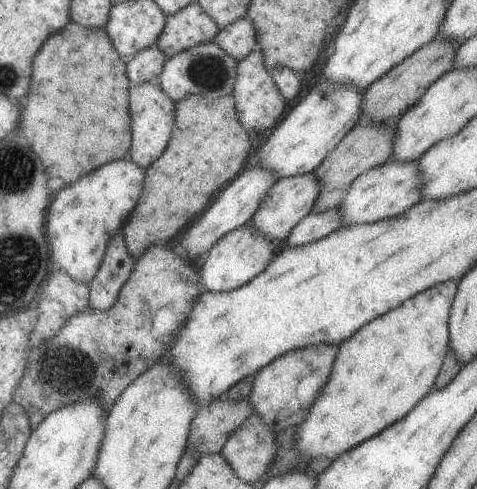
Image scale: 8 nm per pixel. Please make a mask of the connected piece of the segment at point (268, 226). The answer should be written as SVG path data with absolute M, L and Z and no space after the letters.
M315 172L301 175L282 177L267 191L261 205L251 220L258 232L266 235L268 240L276 243L284 240L291 233L291 230L310 213L314 212L314 206L323 184L315 176Z

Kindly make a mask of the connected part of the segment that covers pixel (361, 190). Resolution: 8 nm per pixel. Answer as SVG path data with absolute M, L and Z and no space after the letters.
M390 159L386 164L363 172L351 184L338 208L343 212L343 226L373 223L399 214L409 213L412 205L423 200L421 186L423 176L419 171L419 159L400 162Z

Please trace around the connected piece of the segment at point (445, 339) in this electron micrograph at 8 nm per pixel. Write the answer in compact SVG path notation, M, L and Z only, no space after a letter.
M456 281L438 283L366 323L339 344L338 356L328 382L309 409L304 422L296 427L295 449L301 452L302 457L334 459L404 418L431 392L449 351L449 316L457 286Z

